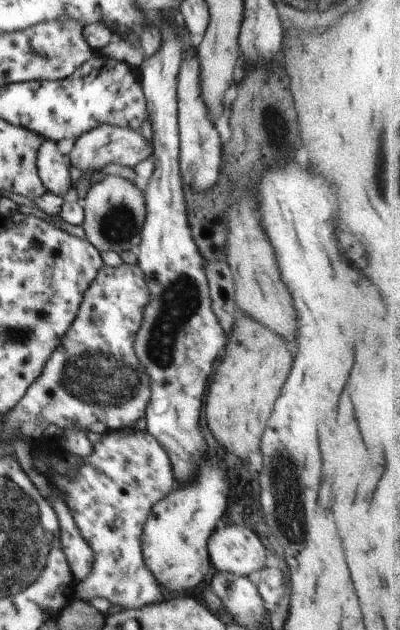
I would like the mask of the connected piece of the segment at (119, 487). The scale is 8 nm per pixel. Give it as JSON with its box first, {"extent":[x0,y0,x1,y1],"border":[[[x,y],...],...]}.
{"extent":[50,428,177,610],"border":[[[127,428],[119,431],[102,430],[102,440],[94,444],[91,456],[82,458],[82,464],[75,473],[53,473],[50,476],[53,485],[64,494],[65,504],[70,508],[76,527],[94,552],[92,571],[82,581],[76,582],[75,599],[89,603],[92,598],[100,596],[110,600],[112,605],[120,604],[123,610],[140,609],[163,600],[162,588],[142,558],[142,532],[153,505],[177,487],[168,454],[159,441],[146,430],[133,434],[126,432]]]}

